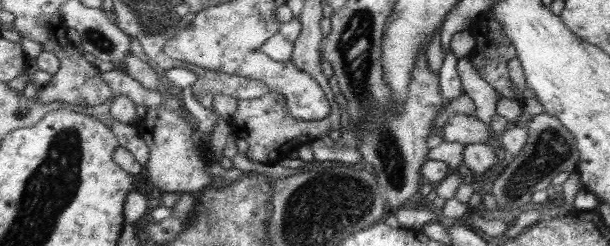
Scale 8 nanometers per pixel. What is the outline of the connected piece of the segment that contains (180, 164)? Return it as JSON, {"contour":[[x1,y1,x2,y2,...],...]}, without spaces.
{"contour":[[110,70,100,72,104,82,108,84,112,92,111,100,124,94,134,104,146,106,146,115,136,121,135,127,138,134,144,139,149,148,149,162,145,167,144,177,152,185,156,193,180,193,194,194,204,191,207,187,219,182,212,174,206,172,206,166,212,160,206,157,208,146,196,145,192,139,193,130,198,130,196,118,184,108,183,100,175,95,162,96,156,89,144,88,144,85,128,76,124,70]]}

